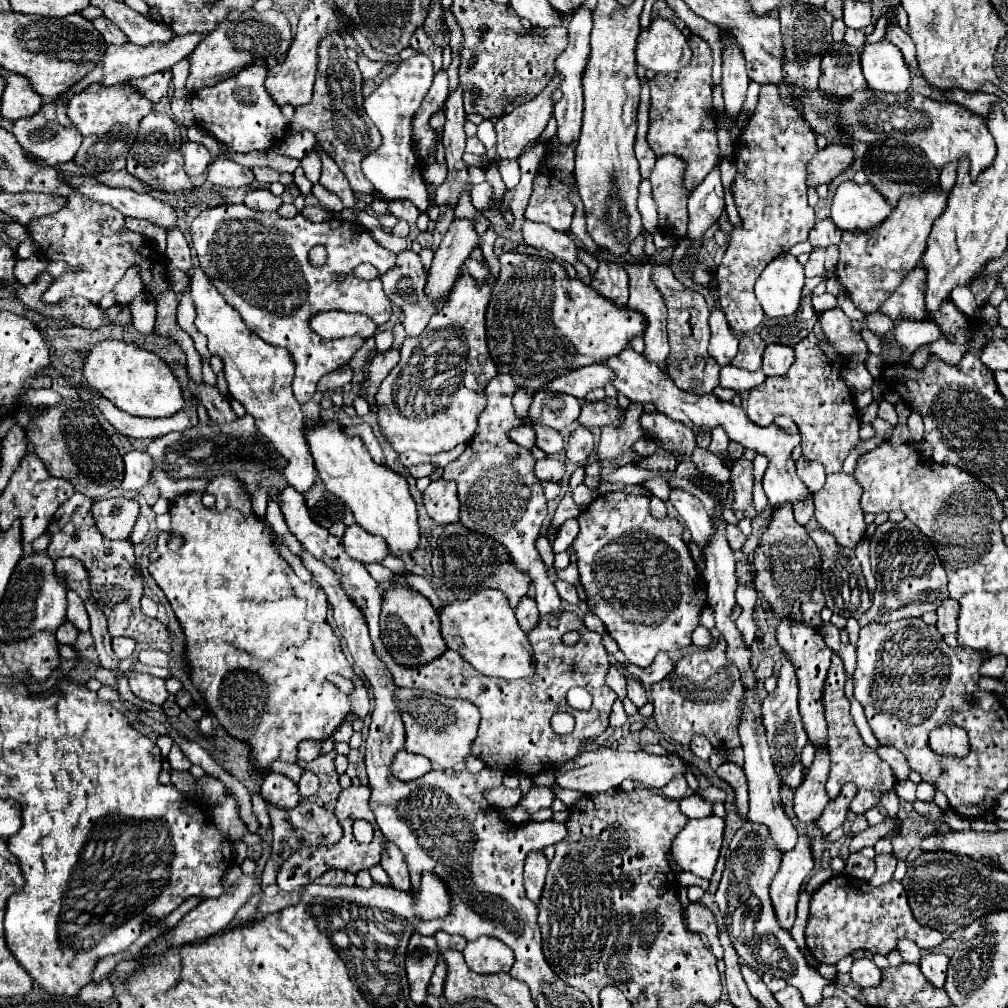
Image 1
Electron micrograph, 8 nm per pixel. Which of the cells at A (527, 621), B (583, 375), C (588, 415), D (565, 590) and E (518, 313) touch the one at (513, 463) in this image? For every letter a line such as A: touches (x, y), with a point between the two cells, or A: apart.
A: touches (536, 606)
B: apart
C: apart
D: touches (558, 593)
E: touches (512, 377)

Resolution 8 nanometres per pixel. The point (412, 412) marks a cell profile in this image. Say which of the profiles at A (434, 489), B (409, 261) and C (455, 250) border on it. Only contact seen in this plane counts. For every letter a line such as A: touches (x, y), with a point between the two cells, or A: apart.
A: apart
B: touches (430, 319)
C: touches (453, 284)

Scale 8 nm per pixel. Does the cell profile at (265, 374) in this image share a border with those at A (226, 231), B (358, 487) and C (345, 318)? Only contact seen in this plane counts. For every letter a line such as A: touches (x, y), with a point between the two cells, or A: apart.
A: touches (255, 332)
B: touches (310, 453)
C: apart

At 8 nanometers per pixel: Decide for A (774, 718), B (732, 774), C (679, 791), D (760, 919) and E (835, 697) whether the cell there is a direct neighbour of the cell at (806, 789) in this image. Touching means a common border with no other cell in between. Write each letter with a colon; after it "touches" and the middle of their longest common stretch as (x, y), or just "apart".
A: touches (801, 781)
B: apart
C: apart
D: apart
E: touches (829, 772)

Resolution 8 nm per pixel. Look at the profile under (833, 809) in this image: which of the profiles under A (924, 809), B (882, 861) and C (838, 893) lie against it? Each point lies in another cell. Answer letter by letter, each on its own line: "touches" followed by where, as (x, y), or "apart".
A: apart
B: apart
C: apart

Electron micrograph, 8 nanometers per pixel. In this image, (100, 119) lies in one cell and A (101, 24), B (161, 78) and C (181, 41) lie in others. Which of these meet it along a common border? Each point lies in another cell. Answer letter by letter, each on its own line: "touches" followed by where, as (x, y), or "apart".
A: apart
B: touches (140, 92)
C: touches (101, 84)

